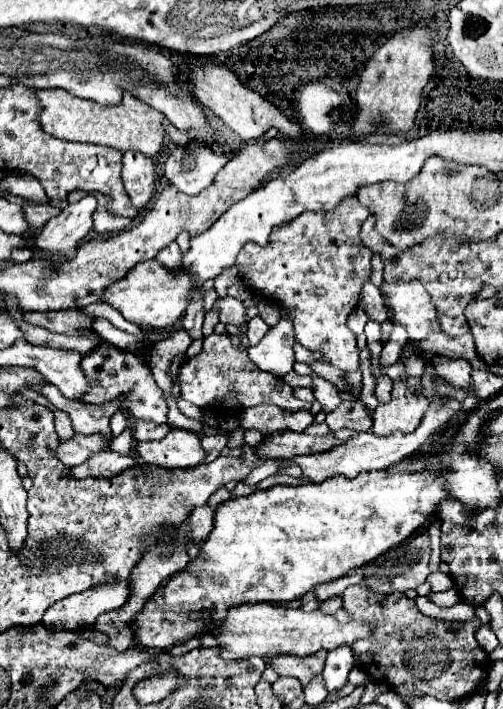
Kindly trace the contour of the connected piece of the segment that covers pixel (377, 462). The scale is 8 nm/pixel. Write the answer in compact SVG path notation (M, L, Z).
M439 396L441 402L439 404L431 404L425 412L425 418L421 420L419 428L411 434L389 434L385 438L379 438L377 434L373 432L361 432L359 436L355 438L349 438L343 446L337 446L329 452L321 452L321 454L309 454L309 456L301 456L301 458L291 458L291 460L283 460L283 466L295 462L303 468L303 476L305 480L311 480L311 482L323 482L327 478L333 478L333 476L345 476L345 478L355 478L359 472L369 472L369 470L385 470L393 464L397 464L399 460L411 456L413 452L417 452L417 448L437 430L441 428L443 424L449 422L449 418L453 414L457 414L461 410L461 404L455 402L453 398L449 396Z

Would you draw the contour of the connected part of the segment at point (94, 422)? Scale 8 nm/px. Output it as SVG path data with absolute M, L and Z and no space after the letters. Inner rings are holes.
M43 384L43 386L31 386L39 394L47 396L49 402L53 402L55 408L63 410L71 418L72 428L75 433L83 435L109 434L109 418L119 410L119 402L111 404L87 404L87 402L75 402L65 398L57 386Z

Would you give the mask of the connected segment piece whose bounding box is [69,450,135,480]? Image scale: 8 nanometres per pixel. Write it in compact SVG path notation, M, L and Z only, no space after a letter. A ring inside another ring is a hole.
M111 450L103 452L103 454L93 454L93 458L89 458L89 462L83 462L81 466L75 466L71 468L71 476L77 478L77 480L83 480L83 478L113 478L117 474L121 474L123 470L127 470L129 466L135 466L135 458L133 456L121 456L121 454L115 454Z

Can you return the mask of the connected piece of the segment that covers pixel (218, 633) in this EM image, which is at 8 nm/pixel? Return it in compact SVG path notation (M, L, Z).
M257 602L257 604L241 604L227 610L227 616L223 620L211 618L211 612L191 612L191 620L197 620L203 624L203 632L211 634L219 642L221 658L225 660L241 660L251 656L277 656L277 654L295 654L295 656L311 656L319 650L333 650L341 644L353 644L359 638L369 638L373 624L359 624L359 622L347 622L339 624L333 616L321 614L321 610L303 612L291 610L291 608L279 608L271 602Z

